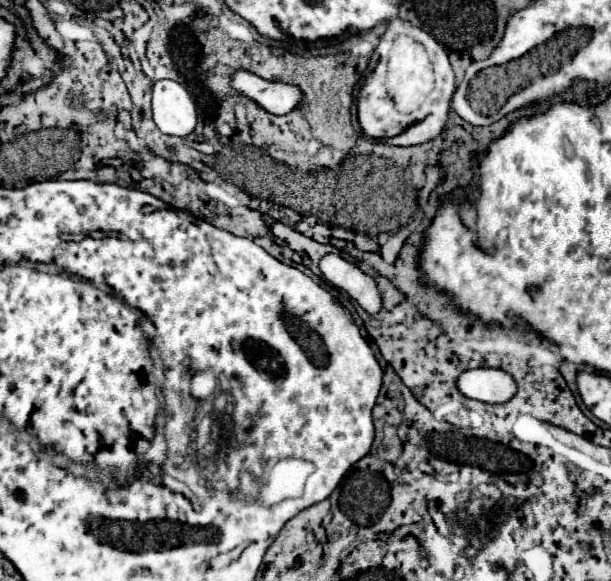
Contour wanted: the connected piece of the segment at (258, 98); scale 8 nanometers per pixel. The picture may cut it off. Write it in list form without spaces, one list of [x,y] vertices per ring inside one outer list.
[[[247,70],[237,72],[231,84],[241,94],[255,100],[263,110],[271,114],[287,114],[293,108],[297,108],[299,102],[303,100],[303,92],[299,86],[283,84],[283,82],[267,82]]]

